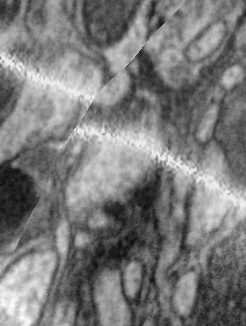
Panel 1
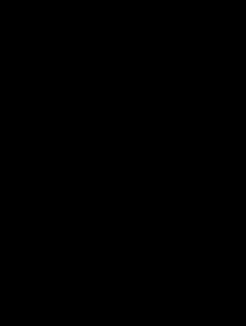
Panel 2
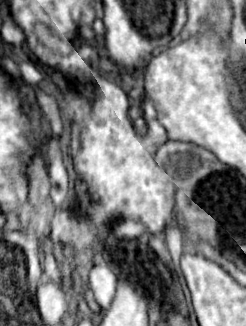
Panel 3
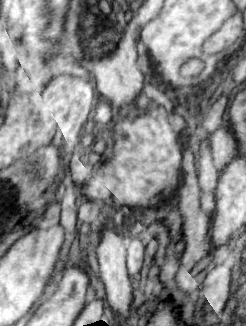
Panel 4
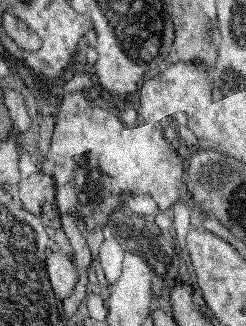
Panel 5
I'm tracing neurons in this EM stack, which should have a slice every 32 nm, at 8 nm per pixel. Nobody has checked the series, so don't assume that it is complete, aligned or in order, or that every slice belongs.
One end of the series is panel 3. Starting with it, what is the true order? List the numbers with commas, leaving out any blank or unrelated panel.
3, 5, 1, 4

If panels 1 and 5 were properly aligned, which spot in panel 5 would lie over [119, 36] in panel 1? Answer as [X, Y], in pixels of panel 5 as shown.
[128, 55]

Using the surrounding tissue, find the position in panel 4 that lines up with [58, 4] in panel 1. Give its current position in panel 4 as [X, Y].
[39, 31]

